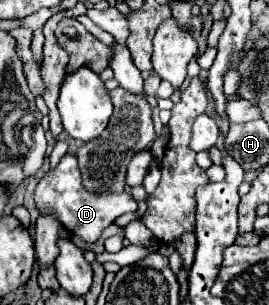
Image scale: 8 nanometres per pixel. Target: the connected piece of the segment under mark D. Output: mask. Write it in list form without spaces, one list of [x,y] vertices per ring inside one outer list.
[[[66,154],[66,156],[62,156],[60,164],[54,170],[48,170],[46,176],[38,182],[34,200],[36,200],[36,206],[40,212],[56,210],[56,216],[64,224],[66,230],[80,236],[86,244],[94,244],[100,238],[100,234],[104,232],[104,228],[114,224],[118,216],[126,214],[126,212],[134,212],[138,208],[138,204],[126,192],[108,194],[108,196],[88,194],[80,182],[82,182],[82,178],[80,178],[80,170],[78,170],[78,162],[76,162],[74,154]]]

